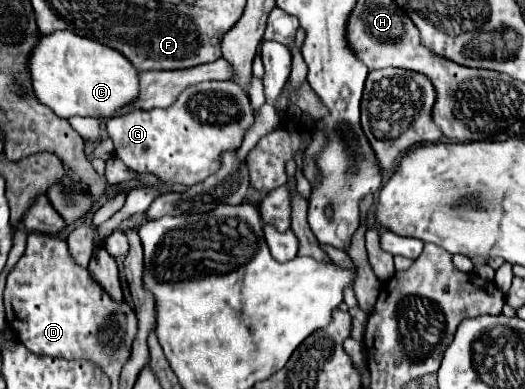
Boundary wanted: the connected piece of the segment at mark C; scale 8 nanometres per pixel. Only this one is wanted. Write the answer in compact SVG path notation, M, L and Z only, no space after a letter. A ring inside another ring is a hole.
M68 30L42 36L28 58L28 70L36 98L60 118L96 116L108 120L122 114L128 104L136 102L140 92L138 70L122 54Z

